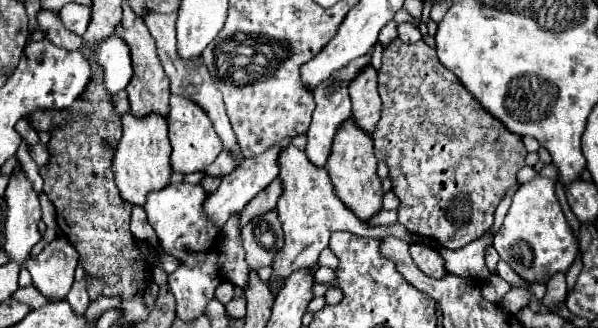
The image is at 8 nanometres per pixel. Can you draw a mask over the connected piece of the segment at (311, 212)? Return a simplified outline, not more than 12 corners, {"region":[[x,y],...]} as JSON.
{"region":[[289,146],[279,156],[271,292],[301,266],[317,266],[331,232],[395,236],[395,222],[369,226],[341,204],[327,170]]}

